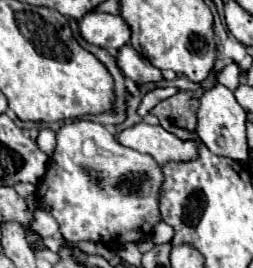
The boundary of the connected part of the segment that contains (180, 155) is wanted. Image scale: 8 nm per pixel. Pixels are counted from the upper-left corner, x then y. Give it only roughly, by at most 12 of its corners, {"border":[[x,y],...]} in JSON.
{"border":[[138,123],[118,141],[152,155],[160,165],[192,161],[198,141],[162,125]]}

